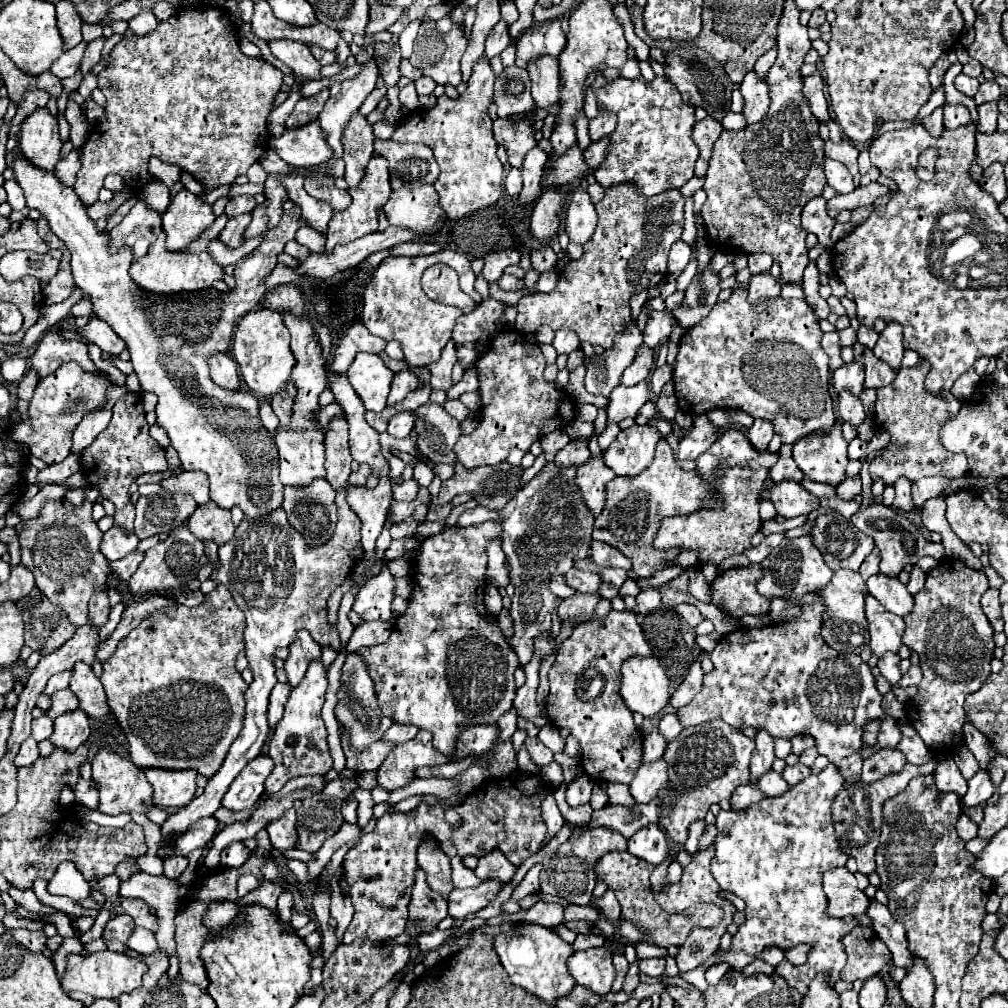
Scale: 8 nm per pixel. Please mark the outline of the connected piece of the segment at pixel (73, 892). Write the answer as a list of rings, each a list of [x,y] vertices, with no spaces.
[[[62,862],[48,882],[48,892],[56,896],[68,896],[76,902],[88,898],[90,884],[84,880],[82,872],[78,872],[74,862]]]

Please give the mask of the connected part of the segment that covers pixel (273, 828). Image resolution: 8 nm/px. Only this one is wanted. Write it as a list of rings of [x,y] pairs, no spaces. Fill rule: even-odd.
[[[290,808],[280,820],[274,820],[274,824],[270,824],[266,830],[270,834],[270,842],[272,842],[274,850],[286,852],[290,848],[296,848],[296,844],[298,844],[296,810]]]

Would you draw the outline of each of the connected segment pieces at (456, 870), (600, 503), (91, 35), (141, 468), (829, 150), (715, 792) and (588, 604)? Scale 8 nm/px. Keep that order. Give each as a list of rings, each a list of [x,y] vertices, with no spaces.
[[[452,856],[450,864],[452,864],[452,884],[454,884],[454,888],[470,888],[470,886],[480,884],[474,870],[466,868],[464,860],[460,856]]]
[[[602,452],[598,456],[590,456],[590,460],[586,460],[586,464],[582,464],[582,468],[578,468],[578,476],[576,476],[576,484],[582,490],[582,496],[588,504],[588,508],[594,512],[594,516],[598,516],[604,508],[604,488],[606,482],[610,482],[616,474],[610,472],[610,468],[606,468],[606,464],[602,464]]]
[[[82,22],[82,36],[86,42],[92,42],[96,38],[102,36],[102,24],[90,24],[90,22]]]
[[[126,394],[120,398],[114,406],[112,420],[106,430],[102,430],[96,440],[84,448],[80,454],[80,470],[90,486],[98,488],[102,498],[108,498],[116,506],[114,514],[114,526],[124,528],[126,532],[132,532],[134,522],[134,506],[128,498],[130,484],[142,476],[144,472],[164,472],[168,468],[168,462],[164,458],[164,448],[148,434],[148,422],[144,418],[142,408],[142,396],[140,394]]]
[[[828,140],[826,146],[824,146],[824,150],[826,150],[826,156],[828,158],[842,162],[850,170],[852,176],[858,176],[860,174],[858,172],[858,160],[856,160],[858,158],[858,150],[854,148],[854,144],[850,140],[844,140],[840,144],[834,144],[832,140]]]
[[[714,720],[700,726],[690,726],[672,740],[664,752],[664,758],[670,766],[670,788],[666,796],[652,800],[648,804],[636,804],[634,808],[624,806],[604,806],[594,812],[594,828],[606,826],[618,830],[622,836],[630,838],[638,828],[646,824],[658,824],[668,832],[668,838],[676,844],[686,842],[688,826],[704,818],[712,804],[720,800],[730,800],[732,792],[740,784],[750,780],[750,758],[754,752],[754,740],[744,736],[740,730],[730,728],[722,720]]]
[[[590,592],[586,596],[570,596],[566,600],[560,602],[560,608],[558,608],[558,614],[564,620],[574,620],[574,618],[580,618],[580,616],[588,616],[592,618],[594,616],[594,610],[598,606],[598,602],[602,600],[600,592]]]

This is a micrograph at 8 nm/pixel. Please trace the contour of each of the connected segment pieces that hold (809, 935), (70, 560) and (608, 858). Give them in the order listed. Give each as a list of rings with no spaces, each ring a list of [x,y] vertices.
[[[828,764],[820,774],[810,774],[798,786],[792,786],[786,794],[776,798],[766,798],[760,804],[754,804],[742,812],[720,812],[716,816],[718,836],[716,836],[716,860],[712,862],[712,876],[720,884],[720,888],[730,890],[738,898],[746,902],[746,924],[738,928],[732,938],[732,950],[742,950],[750,956],[760,954],[764,948],[778,946],[788,948],[802,942],[810,942],[814,948],[808,952],[808,962],[802,966],[776,967],[775,972],[781,975],[789,986],[798,988],[798,992],[806,992],[808,982],[818,972],[830,972],[830,986],[840,980],[840,970],[846,964],[846,954],[840,938],[848,934],[858,922],[852,916],[846,918],[830,918],[826,916],[826,894],[822,892],[822,874],[830,868],[844,866],[848,856],[842,852],[838,844],[838,836],[834,836],[832,822],[832,804],[834,796],[844,788],[844,778],[838,774],[834,764]]]
[[[68,500],[46,502],[38,514],[26,522],[18,536],[22,550],[22,564],[34,574],[40,592],[58,608],[62,608],[74,626],[88,622],[88,600],[98,588],[108,582],[110,566],[98,550],[102,532],[92,520],[92,502],[84,500],[82,506],[72,506]]]
[[[610,852],[598,864],[594,866],[596,878],[602,880],[610,890],[614,890],[620,906],[622,916],[638,926],[642,926],[650,936],[654,938],[656,946],[668,948],[668,946],[682,946],[686,936],[694,928],[716,928],[722,922],[724,910],[716,904],[696,904],[684,910],[681,914],[669,914],[660,908],[660,904],[654,900],[654,892],[650,888],[650,874],[654,866],[646,864],[646,860],[638,860],[638,856],[630,856],[628,852]]]

